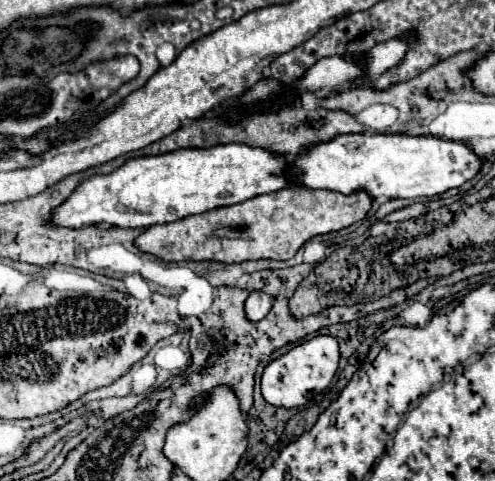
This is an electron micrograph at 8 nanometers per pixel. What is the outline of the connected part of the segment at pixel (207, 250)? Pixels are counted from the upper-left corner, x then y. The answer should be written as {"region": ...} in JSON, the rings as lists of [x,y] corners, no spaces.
{"region":[[[282,188],[272,194],[262,194],[246,202],[216,208],[210,212],[194,214],[170,224],[150,226],[136,238],[142,252],[154,254],[164,262],[184,260],[218,260],[218,262],[244,262],[258,258],[288,260],[312,236],[348,228],[360,222],[372,208],[372,196],[364,190],[342,194],[334,190]]]}

